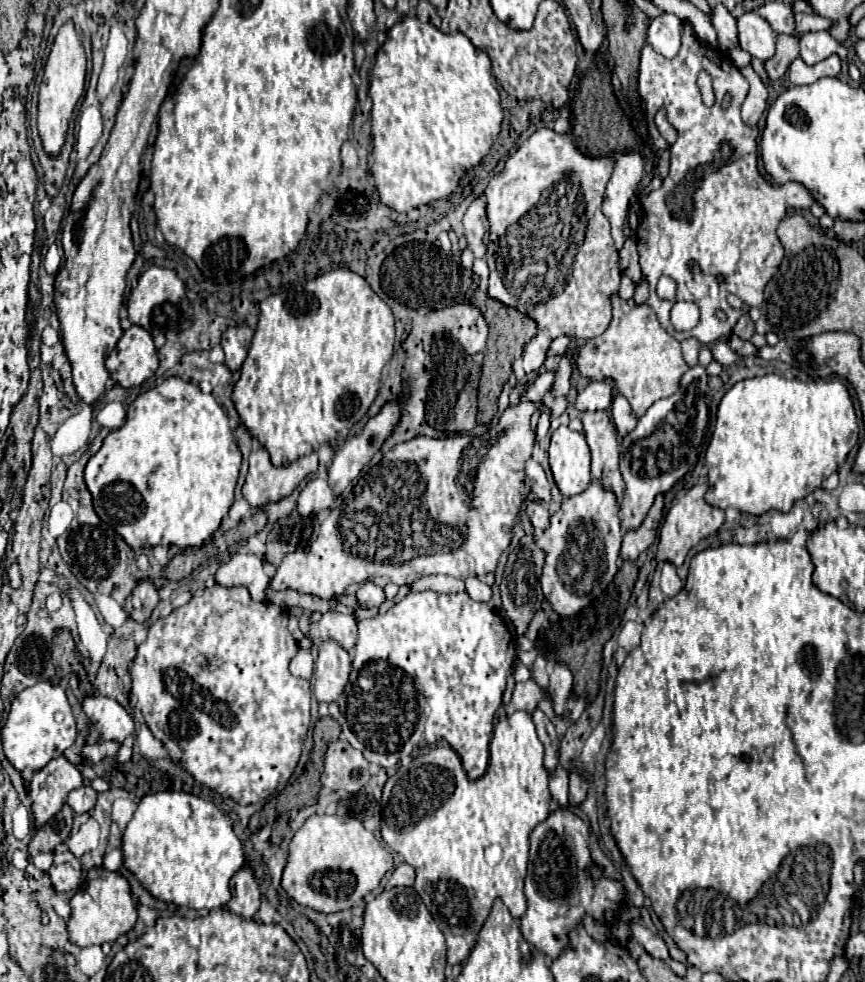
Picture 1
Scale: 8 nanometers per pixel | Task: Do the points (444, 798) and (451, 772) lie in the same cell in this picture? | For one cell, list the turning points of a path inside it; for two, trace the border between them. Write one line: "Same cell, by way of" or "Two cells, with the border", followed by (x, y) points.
Same cell, by way of (448, 785)

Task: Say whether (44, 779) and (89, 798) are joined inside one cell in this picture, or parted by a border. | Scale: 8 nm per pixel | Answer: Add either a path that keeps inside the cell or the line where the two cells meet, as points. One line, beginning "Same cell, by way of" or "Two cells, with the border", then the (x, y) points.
Two cells, with the border (66, 803), (67, 796), (73, 790), (76, 790), (77, 788), (81, 788), (81, 786), (84, 786)

